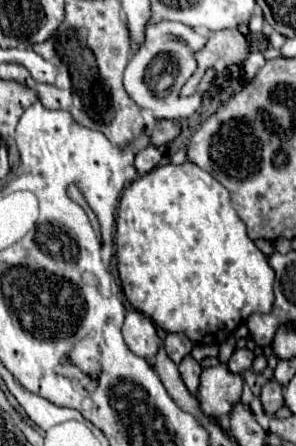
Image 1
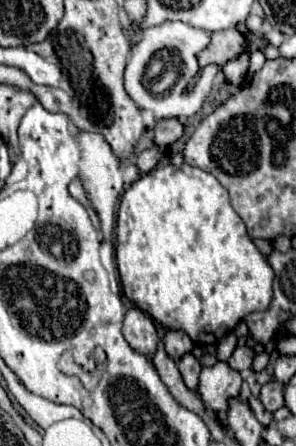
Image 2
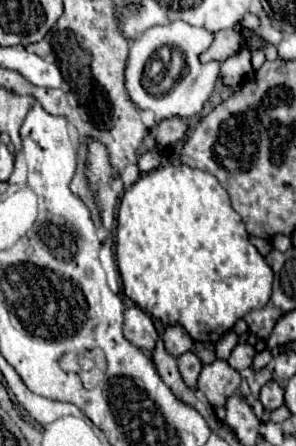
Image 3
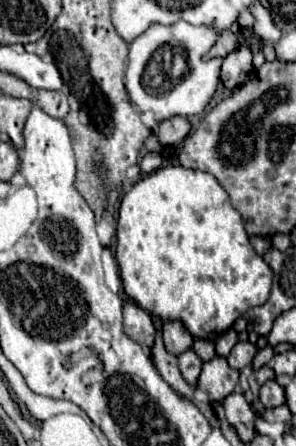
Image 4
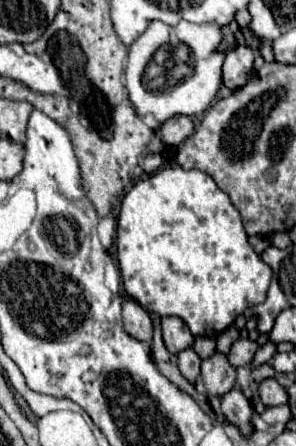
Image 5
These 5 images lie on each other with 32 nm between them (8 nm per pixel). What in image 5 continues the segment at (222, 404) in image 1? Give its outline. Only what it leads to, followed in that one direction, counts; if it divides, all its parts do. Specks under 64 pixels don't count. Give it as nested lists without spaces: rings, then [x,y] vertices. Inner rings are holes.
[[[214,352],[206,360],[202,360],[202,378],[206,392],[214,396],[222,396],[224,392],[232,390],[236,384],[236,370],[228,362],[226,354]]]

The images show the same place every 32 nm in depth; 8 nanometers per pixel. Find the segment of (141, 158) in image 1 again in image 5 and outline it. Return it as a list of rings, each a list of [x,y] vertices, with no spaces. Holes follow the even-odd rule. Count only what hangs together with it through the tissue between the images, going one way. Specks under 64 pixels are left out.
[[[148,154],[148,156],[144,158],[144,162],[142,162],[142,170],[144,170],[146,174],[152,174],[152,172],[160,170],[162,166],[164,166],[164,160],[162,160],[160,154]]]

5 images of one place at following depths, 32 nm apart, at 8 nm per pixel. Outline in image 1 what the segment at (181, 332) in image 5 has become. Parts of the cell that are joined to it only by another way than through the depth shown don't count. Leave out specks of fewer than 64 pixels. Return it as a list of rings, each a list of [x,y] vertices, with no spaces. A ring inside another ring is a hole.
[[[168,334],[166,336],[166,340],[164,340],[164,348],[166,348],[166,352],[168,352],[168,356],[176,362],[176,364],[180,364],[180,360],[186,356],[186,354],[190,354],[190,350],[192,350],[192,340],[188,338],[188,336],[184,336],[184,334]]]

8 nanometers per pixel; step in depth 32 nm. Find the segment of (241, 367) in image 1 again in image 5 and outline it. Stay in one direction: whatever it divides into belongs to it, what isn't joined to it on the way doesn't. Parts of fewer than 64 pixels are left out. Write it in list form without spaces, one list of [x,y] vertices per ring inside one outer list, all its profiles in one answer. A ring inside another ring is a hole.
[[[236,340],[234,344],[232,344],[232,348],[230,348],[230,352],[228,352],[228,360],[230,360],[230,364],[234,366],[234,368],[240,368],[240,366],[248,366],[250,362],[252,362],[252,358],[254,358],[254,354],[256,354],[256,350],[258,350],[258,344],[256,342],[252,342],[252,340]]]

